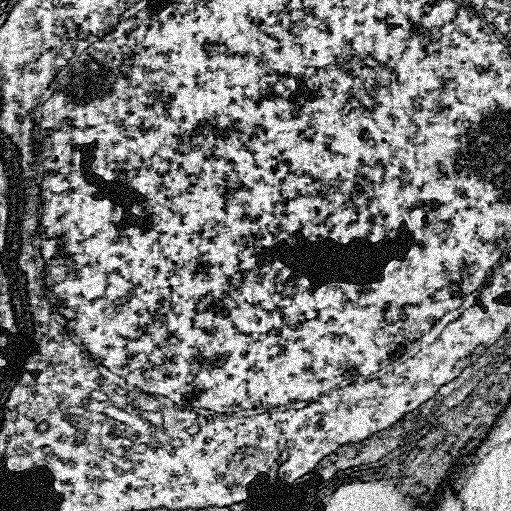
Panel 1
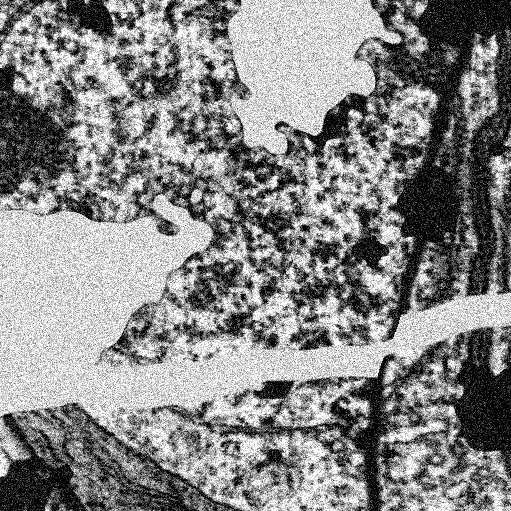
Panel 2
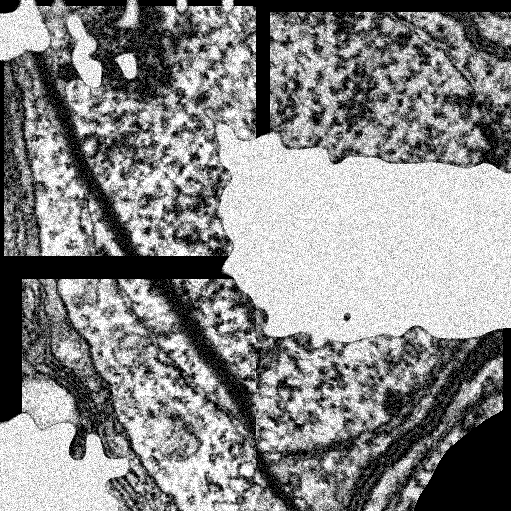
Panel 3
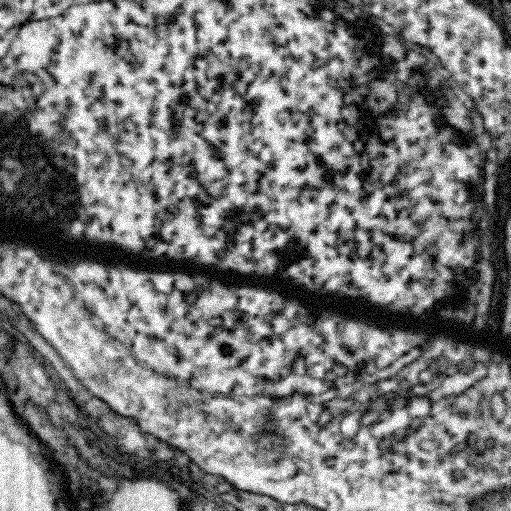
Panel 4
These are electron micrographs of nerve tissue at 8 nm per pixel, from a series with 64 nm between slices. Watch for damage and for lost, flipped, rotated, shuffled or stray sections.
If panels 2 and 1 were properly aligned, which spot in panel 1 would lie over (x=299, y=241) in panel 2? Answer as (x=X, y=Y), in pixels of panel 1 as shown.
(x=221, y=255)

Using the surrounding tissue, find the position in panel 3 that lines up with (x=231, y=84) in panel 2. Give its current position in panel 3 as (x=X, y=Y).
(x=329, y=130)

